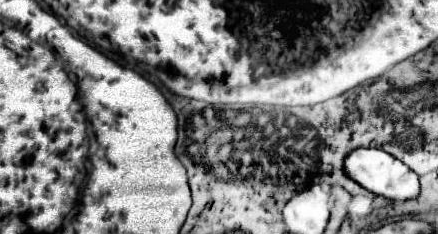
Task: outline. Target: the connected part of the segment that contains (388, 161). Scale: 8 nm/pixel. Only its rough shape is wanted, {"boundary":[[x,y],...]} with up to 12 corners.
{"boundary":[[356,149],[346,173],[374,195],[408,201],[420,177],[382,149]]}

